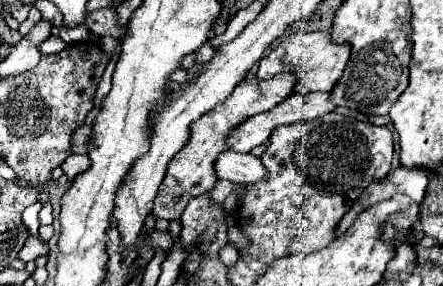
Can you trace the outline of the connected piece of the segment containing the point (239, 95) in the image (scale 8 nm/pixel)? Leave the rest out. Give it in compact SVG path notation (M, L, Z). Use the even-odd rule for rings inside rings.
M291 73L275 75L269 81L259 81L259 79L243 81L243 83L239 83L235 87L235 91L223 103L219 103L211 111L207 111L201 119L197 119L191 125L191 137L189 137L187 145L167 165L167 173L165 173L164 180L160 186L161 189L159 189L157 197L155 197L153 215L161 217L161 219L179 217L191 197L197 197L203 191L209 191L217 181L213 163L215 163L217 155L221 151L225 151L227 133L233 127L237 127L239 123L243 123L247 117L257 115L261 111L267 111L267 109L275 107L277 103L281 103L291 93L293 85L295 85L295 77Z

